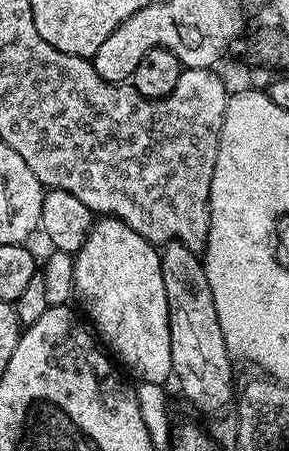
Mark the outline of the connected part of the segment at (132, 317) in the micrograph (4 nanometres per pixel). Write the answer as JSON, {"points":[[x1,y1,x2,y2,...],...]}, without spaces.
{"points":[[99,217,94,220,84,244,73,255,74,298,83,306,82,314,89,320,94,334,108,343,110,354,118,360,122,370,128,376,136,375,140,384,163,385,173,375,169,297,165,297,159,253,156,244,145,241,145,237,125,225,125,221]]}

